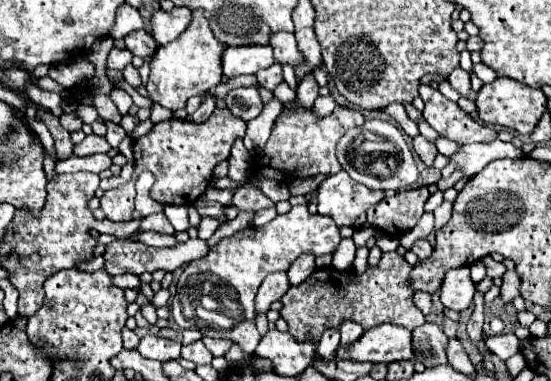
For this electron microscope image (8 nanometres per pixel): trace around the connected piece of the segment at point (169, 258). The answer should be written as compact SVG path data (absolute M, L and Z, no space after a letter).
M191 238L191 240L183 242L183 244L175 244L173 248L151 248L151 246L145 246L141 242L117 240L117 242L111 242L107 246L107 252L103 254L103 258L105 258L105 270L109 274L125 274L125 272L131 272L131 274L137 274L139 276L143 272L155 272L155 270L173 272L173 270L189 264L191 260L203 258L207 252L209 252L209 246L201 238Z

